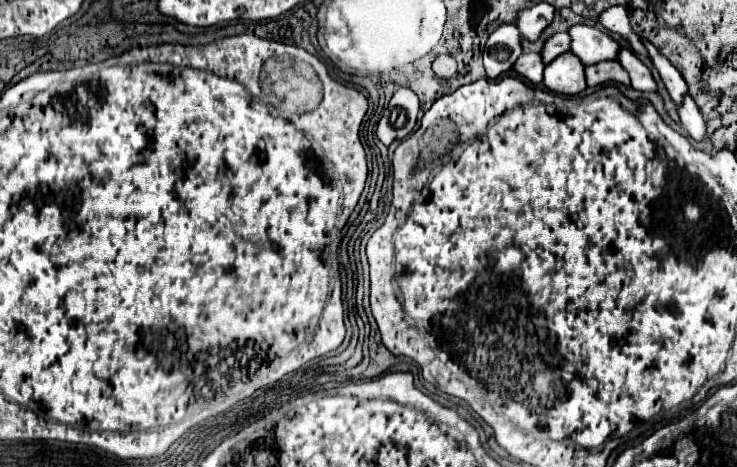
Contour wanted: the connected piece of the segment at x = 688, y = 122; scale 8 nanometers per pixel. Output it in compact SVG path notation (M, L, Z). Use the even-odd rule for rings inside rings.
M689 94L683 96L683 102L677 104L677 114L681 120L681 126L687 130L687 134L693 140L701 140L707 132L705 132L705 122L697 110L697 104L693 102L693 98Z

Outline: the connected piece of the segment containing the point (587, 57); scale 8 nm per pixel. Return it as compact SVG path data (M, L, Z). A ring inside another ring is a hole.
M575 24L571 30L567 30L571 36L571 52L583 62L583 64L595 64L601 60L615 60L615 50L619 50L619 44L605 32Z

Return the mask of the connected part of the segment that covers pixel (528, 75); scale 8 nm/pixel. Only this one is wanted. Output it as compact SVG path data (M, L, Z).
M521 54L513 64L513 70L531 84L541 84L543 80L543 62L539 54Z

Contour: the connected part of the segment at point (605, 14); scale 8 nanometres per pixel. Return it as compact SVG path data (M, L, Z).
M611 6L607 10L603 10L599 16L597 16L599 24L605 26L609 32L613 34L619 34L621 38L625 38L633 52L641 58L647 58L647 50L645 46L641 44L641 38L631 30L631 24L629 24L629 16L627 16L627 10L623 6Z

